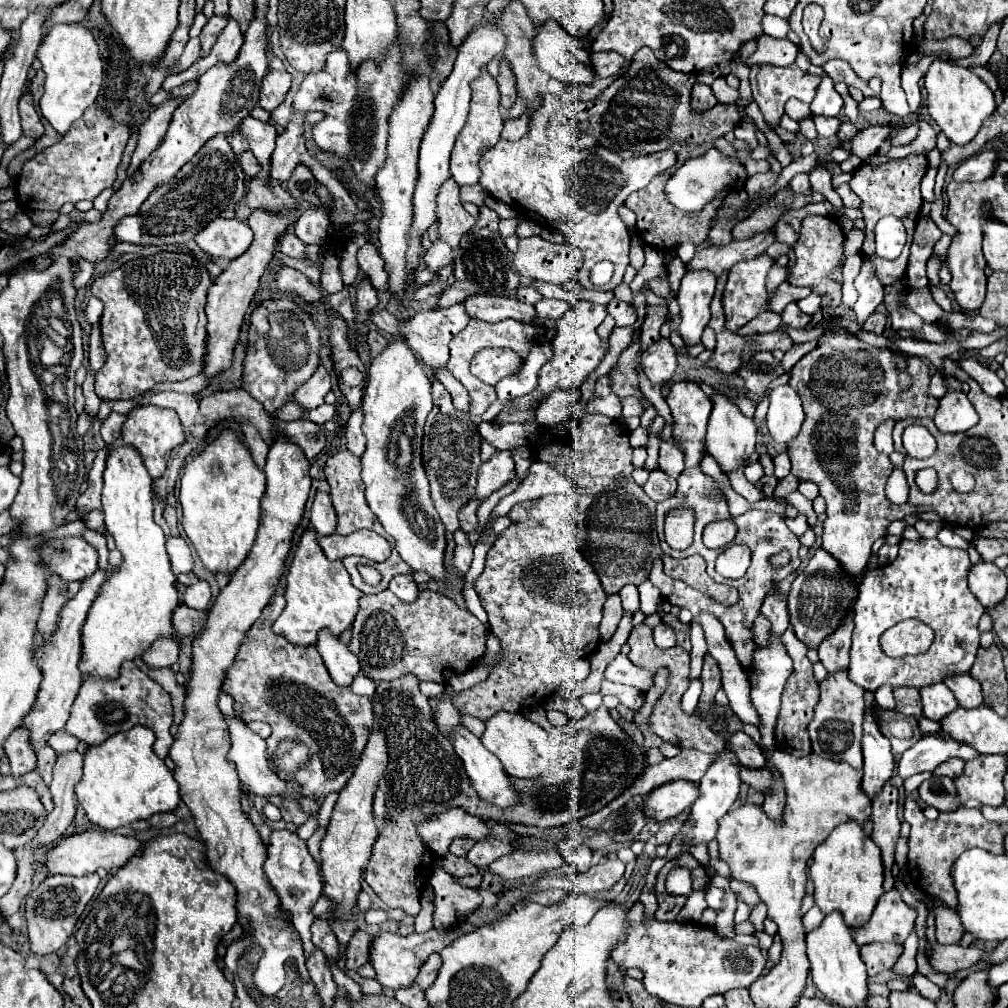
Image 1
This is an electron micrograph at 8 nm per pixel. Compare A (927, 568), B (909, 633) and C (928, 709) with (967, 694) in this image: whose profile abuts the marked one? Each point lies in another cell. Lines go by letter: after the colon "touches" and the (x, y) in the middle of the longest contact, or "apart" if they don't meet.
A: touches (955, 673)
B: apart
C: touches (951, 692)

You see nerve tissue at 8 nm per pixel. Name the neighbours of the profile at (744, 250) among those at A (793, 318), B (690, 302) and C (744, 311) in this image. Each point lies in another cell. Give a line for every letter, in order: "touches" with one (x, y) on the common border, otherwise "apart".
A: apart
B: touches (703, 269)
C: touches (745, 261)

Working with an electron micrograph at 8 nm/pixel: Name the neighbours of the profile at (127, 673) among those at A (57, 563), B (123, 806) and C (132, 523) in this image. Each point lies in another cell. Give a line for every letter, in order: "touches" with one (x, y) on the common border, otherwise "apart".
A: apart
B: touches (129, 729)
C: touches (107, 676)

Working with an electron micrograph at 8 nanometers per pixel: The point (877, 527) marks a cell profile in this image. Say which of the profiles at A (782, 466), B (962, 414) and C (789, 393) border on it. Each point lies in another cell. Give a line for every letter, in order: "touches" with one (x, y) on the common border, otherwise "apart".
A: touches (789, 461)
B: touches (936, 409)
C: touches (802, 410)

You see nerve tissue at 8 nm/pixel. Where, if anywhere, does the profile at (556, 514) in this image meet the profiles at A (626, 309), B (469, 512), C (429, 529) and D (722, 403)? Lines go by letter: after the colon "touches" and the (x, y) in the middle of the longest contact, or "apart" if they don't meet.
A: touches (635, 320)
B: apart
C: apart
D: apart

